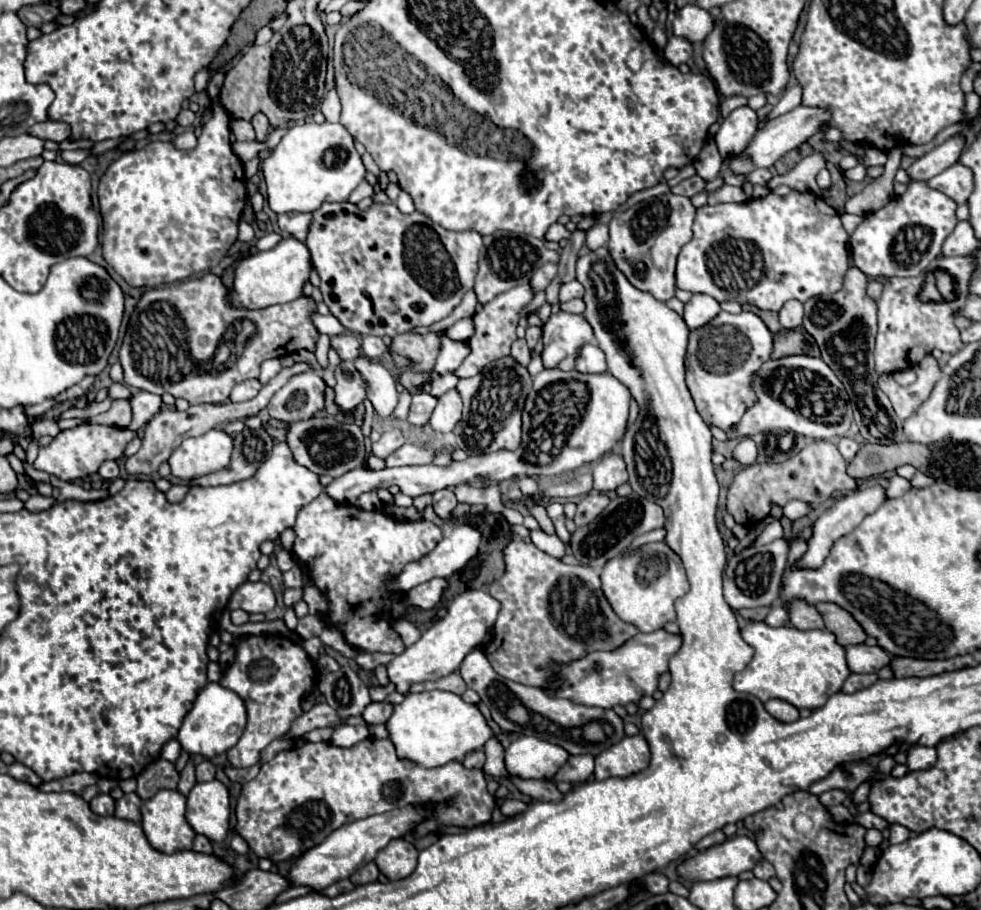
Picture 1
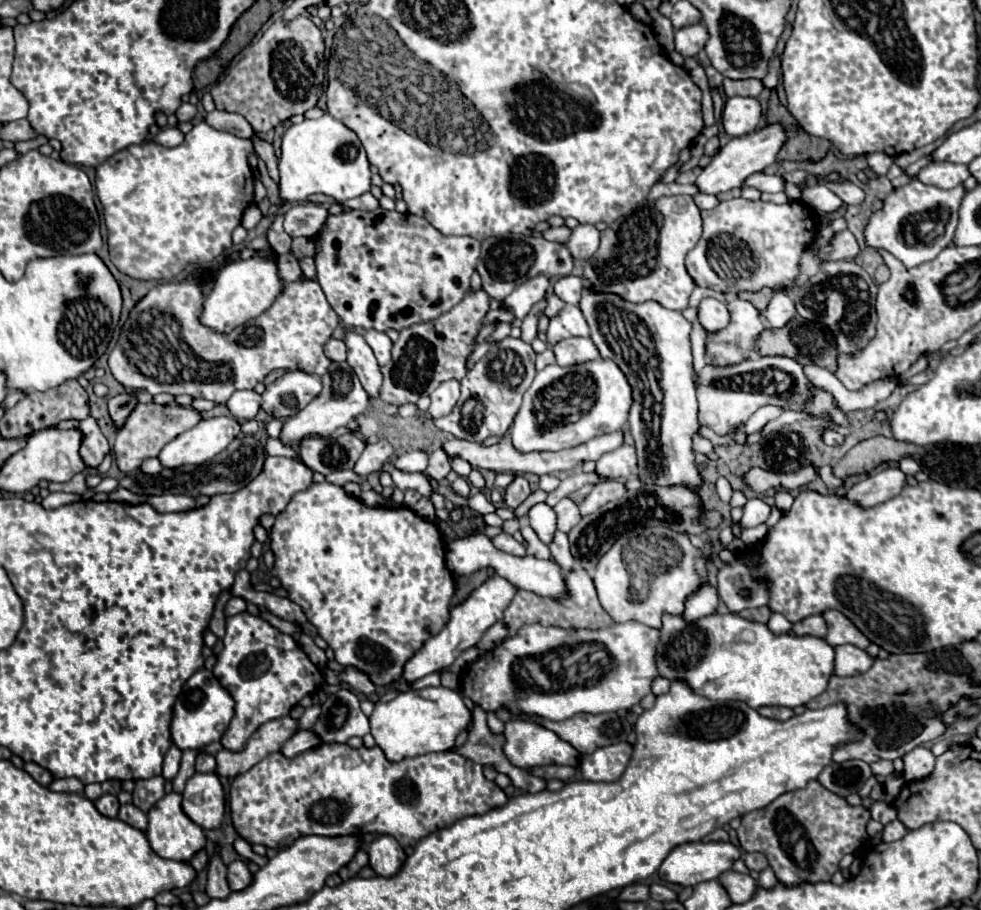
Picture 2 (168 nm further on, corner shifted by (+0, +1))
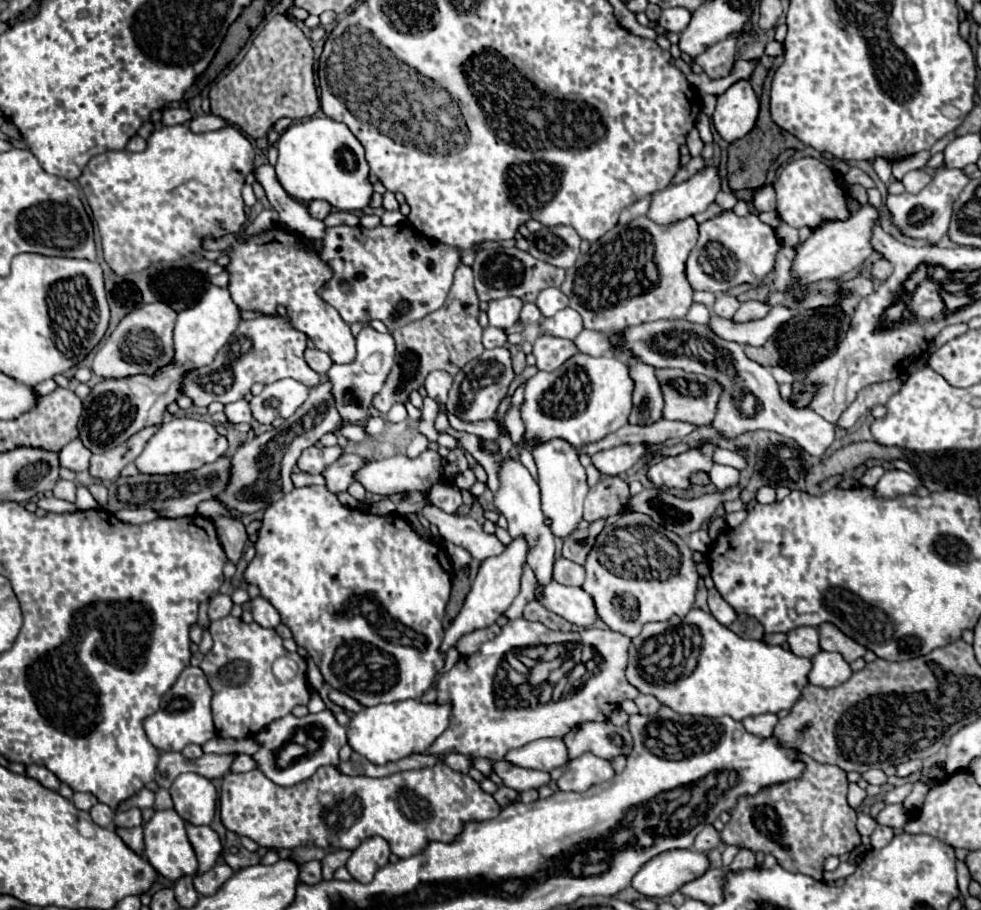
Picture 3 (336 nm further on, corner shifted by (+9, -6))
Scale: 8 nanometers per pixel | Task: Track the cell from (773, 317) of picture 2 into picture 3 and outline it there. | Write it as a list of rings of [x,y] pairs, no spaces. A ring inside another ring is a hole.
[[[747,301],[747,303],[741,303],[739,311],[735,313],[733,321],[741,323],[741,321],[755,321],[755,319],[763,319],[773,307],[765,301]]]

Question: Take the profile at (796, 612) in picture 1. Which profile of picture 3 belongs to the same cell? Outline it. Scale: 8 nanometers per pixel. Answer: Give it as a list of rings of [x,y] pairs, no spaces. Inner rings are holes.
[[[797,627],[787,633],[789,649],[799,657],[813,657],[821,651],[819,635],[815,627]]]

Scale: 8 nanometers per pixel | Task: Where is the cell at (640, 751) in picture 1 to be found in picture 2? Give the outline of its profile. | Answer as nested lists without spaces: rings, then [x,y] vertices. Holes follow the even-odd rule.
[[[628,742],[598,748],[596,752],[582,756],[580,774],[588,782],[614,782],[626,770],[630,756],[632,746]]]

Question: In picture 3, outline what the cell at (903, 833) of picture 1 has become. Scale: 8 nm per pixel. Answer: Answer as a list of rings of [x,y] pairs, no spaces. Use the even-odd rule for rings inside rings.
[[[879,825],[879,827],[873,831],[873,835],[871,835],[871,845],[873,845],[873,849],[881,849],[881,847],[885,847],[887,843],[891,843],[893,837],[895,837],[893,829]]]

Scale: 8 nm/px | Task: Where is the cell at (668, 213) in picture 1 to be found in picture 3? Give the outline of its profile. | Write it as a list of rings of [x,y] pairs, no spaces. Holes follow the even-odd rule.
[[[637,217],[627,225],[615,225],[609,233],[591,243],[591,249],[577,259],[575,267],[567,269],[561,291],[569,297],[569,307],[581,315],[583,327],[593,331],[617,331],[659,319],[683,319],[693,303],[693,287],[685,279],[685,259],[695,243],[697,221],[693,217],[669,225]]]

